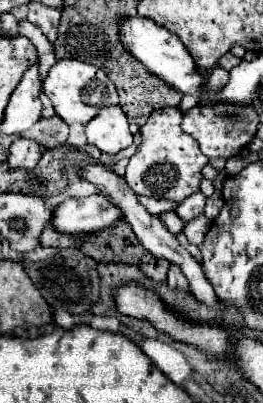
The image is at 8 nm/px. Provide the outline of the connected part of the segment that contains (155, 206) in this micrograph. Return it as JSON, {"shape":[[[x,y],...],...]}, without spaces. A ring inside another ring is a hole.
{"shape":[[[138,195],[138,201],[140,201],[140,205],[142,205],[148,213],[152,213],[152,215],[158,215],[158,213],[162,213],[162,211],[174,211],[174,205],[176,205],[176,203],[164,201],[164,199],[148,199],[148,197],[144,197],[144,195]]]}

